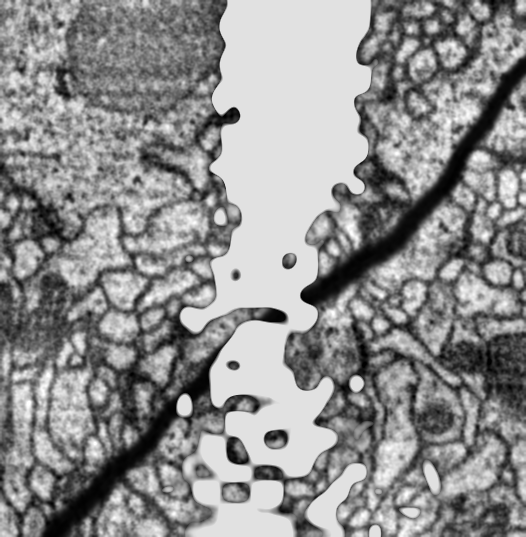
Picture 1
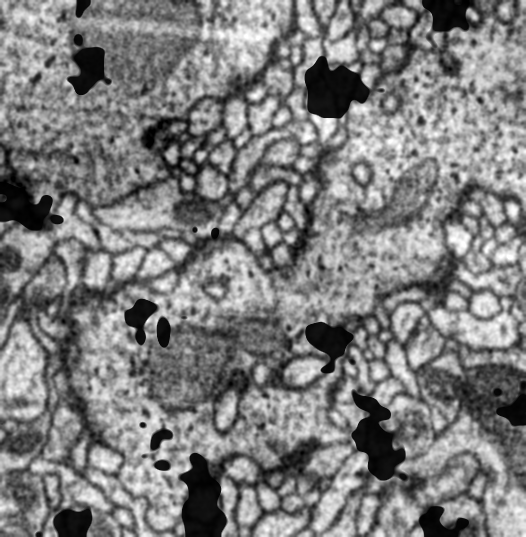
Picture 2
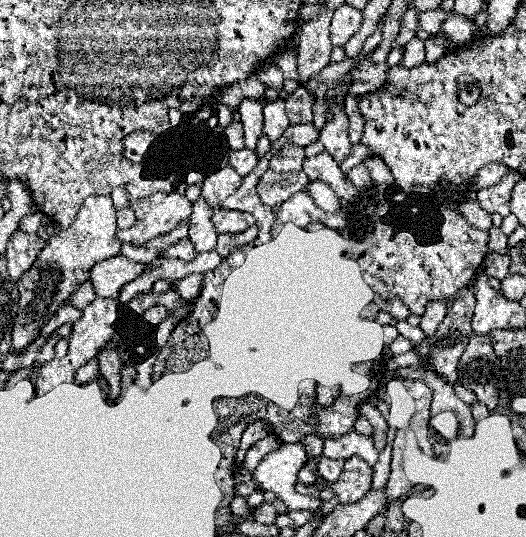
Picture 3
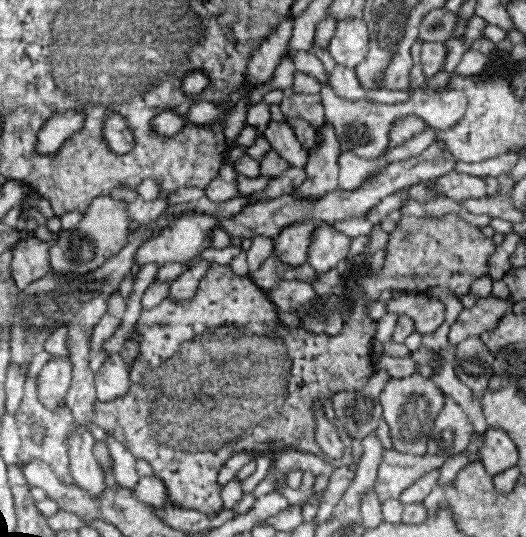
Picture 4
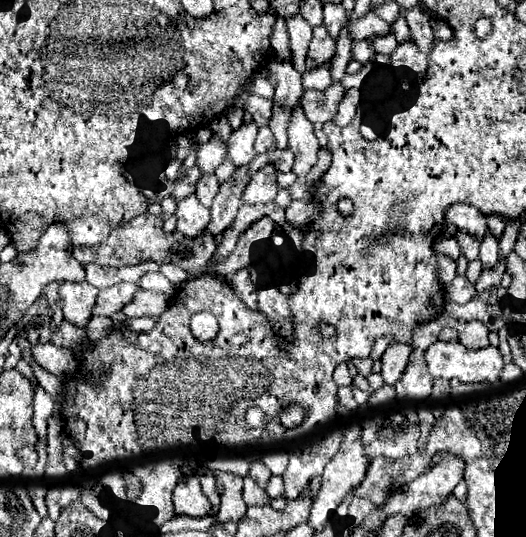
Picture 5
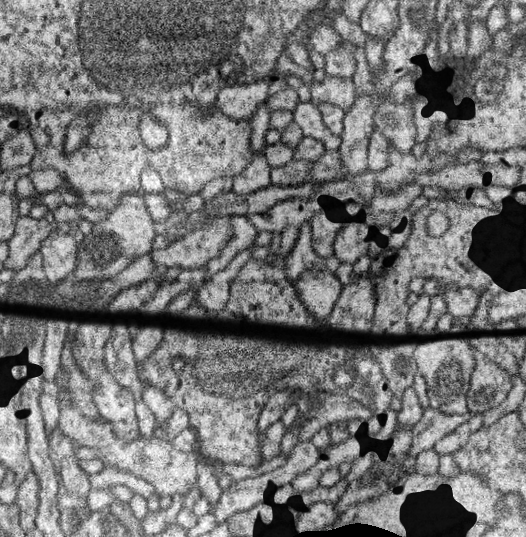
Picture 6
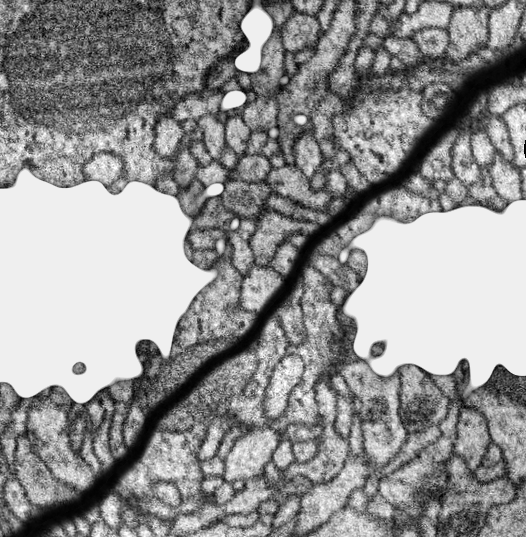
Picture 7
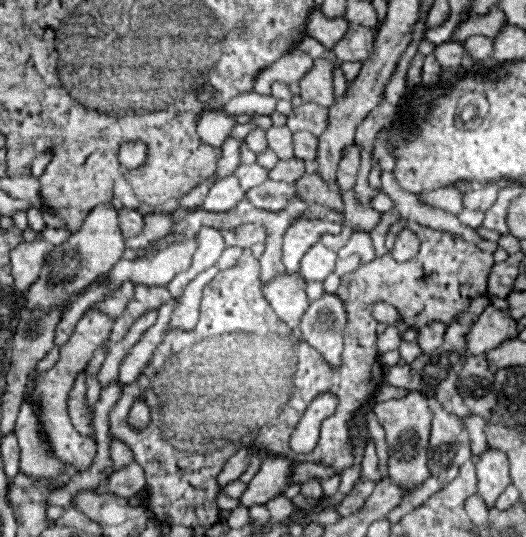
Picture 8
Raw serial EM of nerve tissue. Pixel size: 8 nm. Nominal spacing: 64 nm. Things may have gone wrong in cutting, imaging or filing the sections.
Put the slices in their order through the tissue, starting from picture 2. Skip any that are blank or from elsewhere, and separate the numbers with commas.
2, 5, 1, 3, 7, 8, 6, 4

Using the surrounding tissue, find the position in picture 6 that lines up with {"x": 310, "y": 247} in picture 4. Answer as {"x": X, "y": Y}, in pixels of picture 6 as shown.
{"x": 341, "y": 239}

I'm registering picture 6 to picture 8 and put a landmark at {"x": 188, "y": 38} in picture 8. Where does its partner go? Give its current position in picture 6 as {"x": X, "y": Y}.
{"x": 210, "y": 11}

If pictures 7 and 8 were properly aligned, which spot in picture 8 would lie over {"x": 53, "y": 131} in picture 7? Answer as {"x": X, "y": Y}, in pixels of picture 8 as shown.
{"x": 98, "y": 112}

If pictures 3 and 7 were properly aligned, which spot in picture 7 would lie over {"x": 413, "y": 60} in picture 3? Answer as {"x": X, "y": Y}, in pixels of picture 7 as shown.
{"x": 377, "y": 68}

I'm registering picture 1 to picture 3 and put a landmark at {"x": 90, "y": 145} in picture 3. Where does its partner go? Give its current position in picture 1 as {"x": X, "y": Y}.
{"x": 98, "y": 152}

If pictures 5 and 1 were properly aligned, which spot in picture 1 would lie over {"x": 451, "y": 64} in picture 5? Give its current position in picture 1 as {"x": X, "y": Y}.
{"x": 493, "y": 41}

